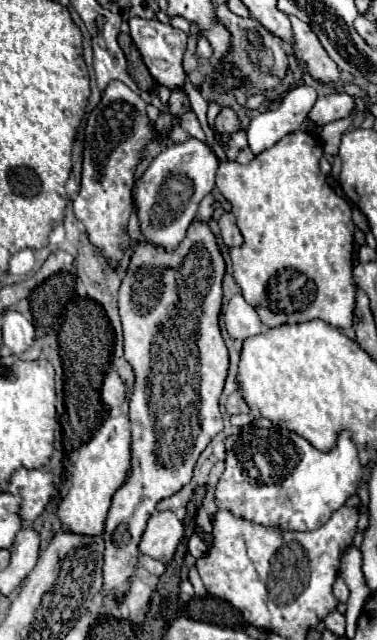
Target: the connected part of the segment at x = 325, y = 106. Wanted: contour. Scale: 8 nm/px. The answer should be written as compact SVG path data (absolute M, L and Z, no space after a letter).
M332 93L328 97L320 97L312 111L308 113L308 119L314 121L316 125L328 125L332 121L344 119L350 115L354 107L354 99L346 93Z

